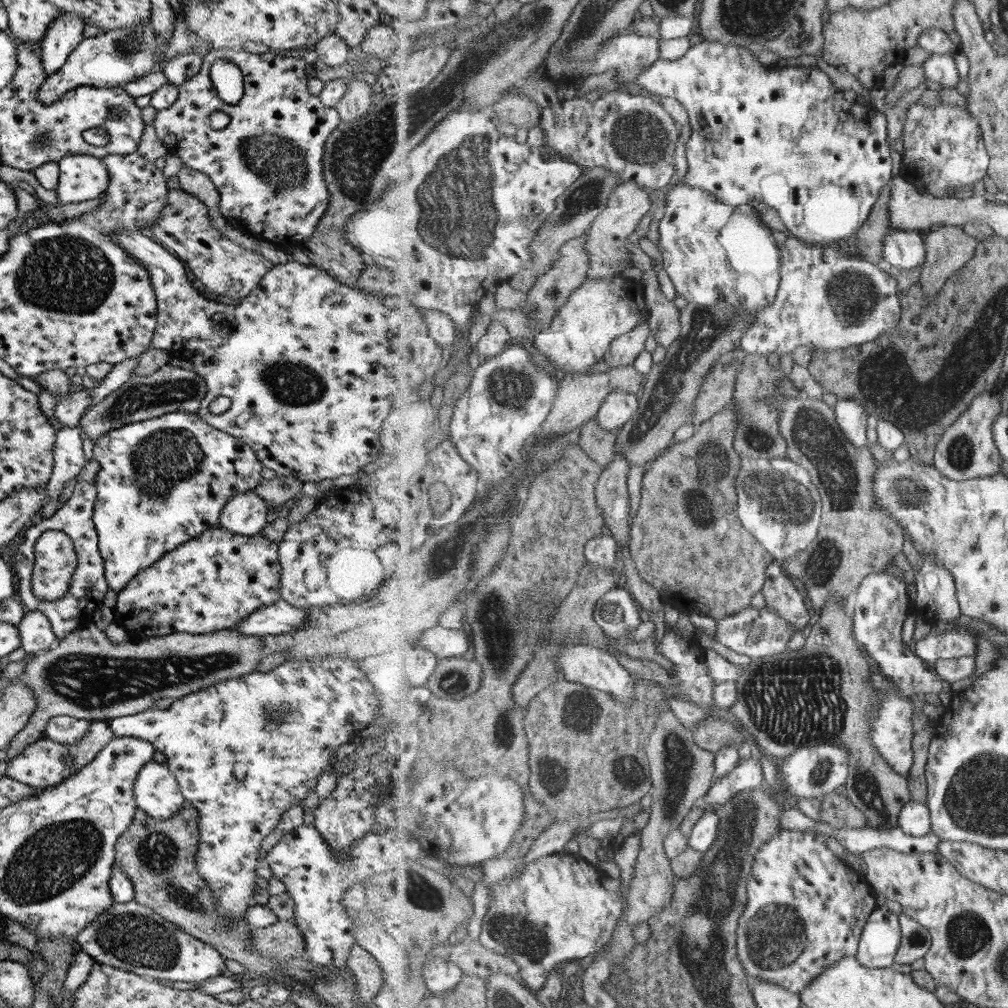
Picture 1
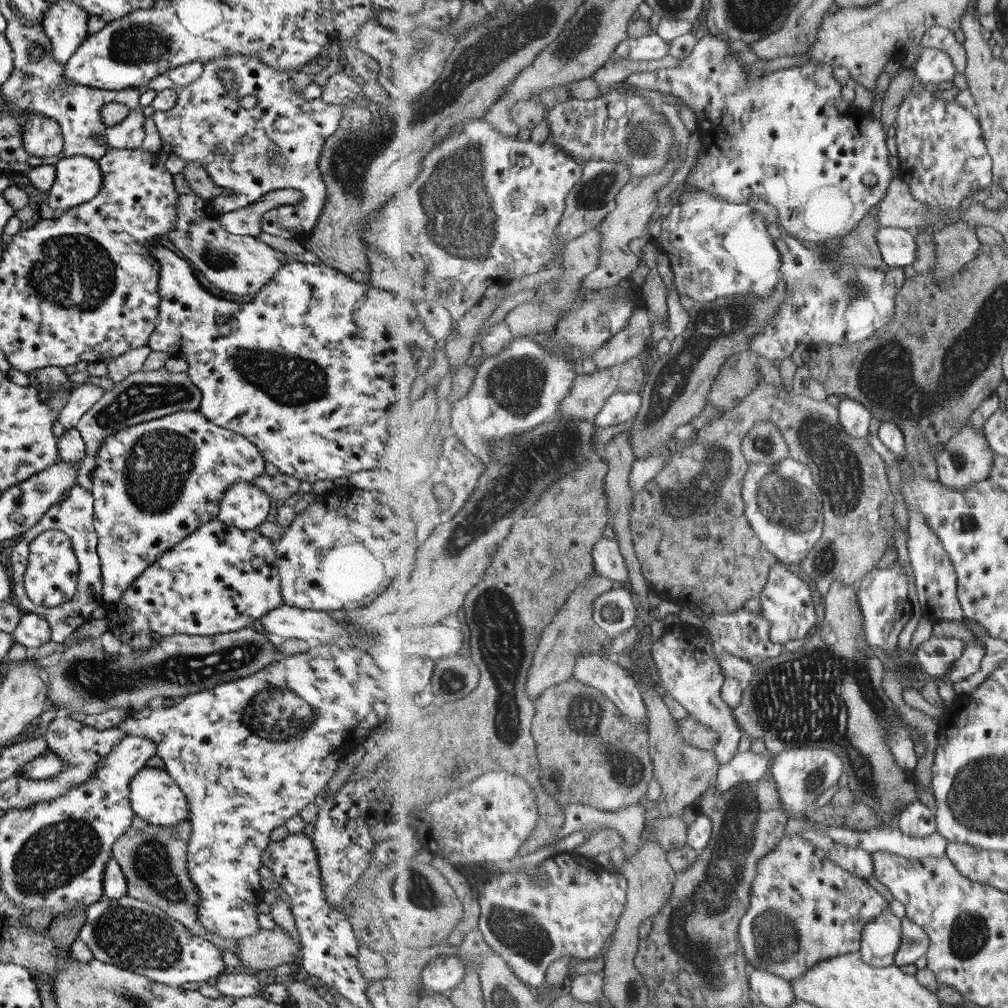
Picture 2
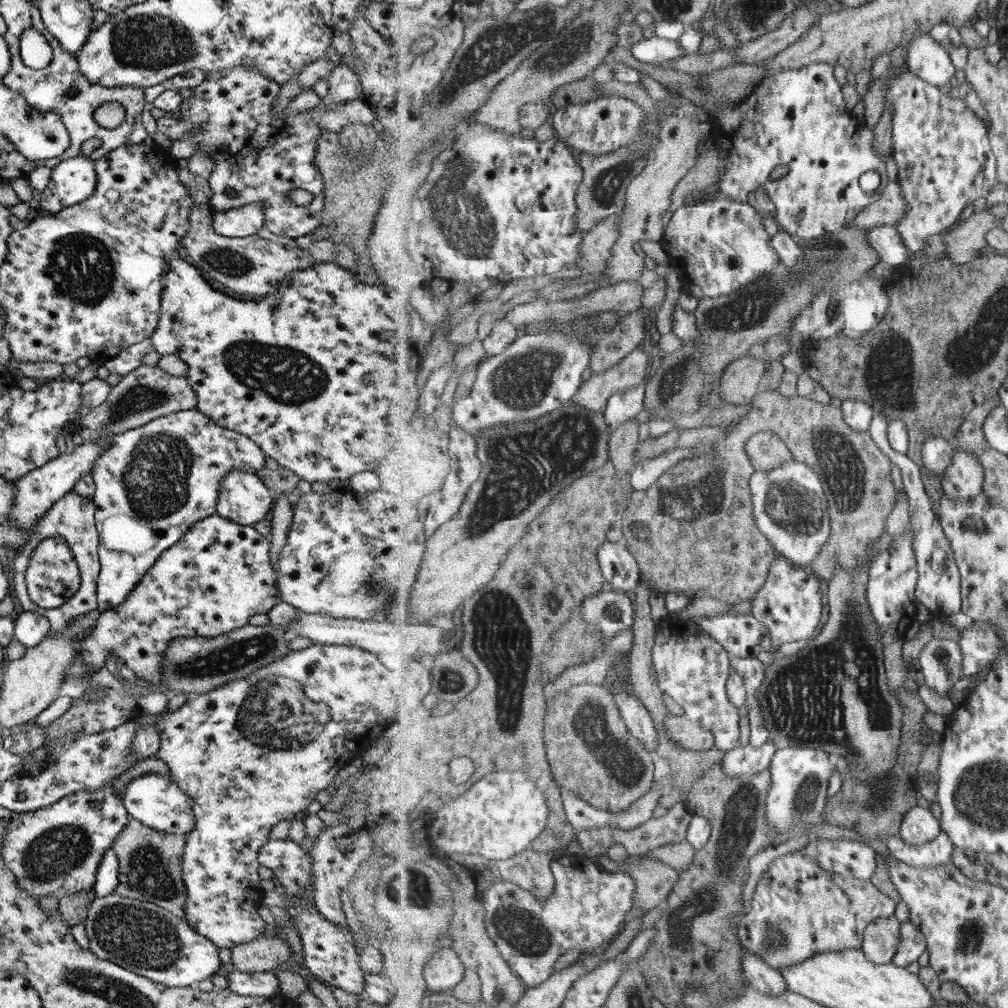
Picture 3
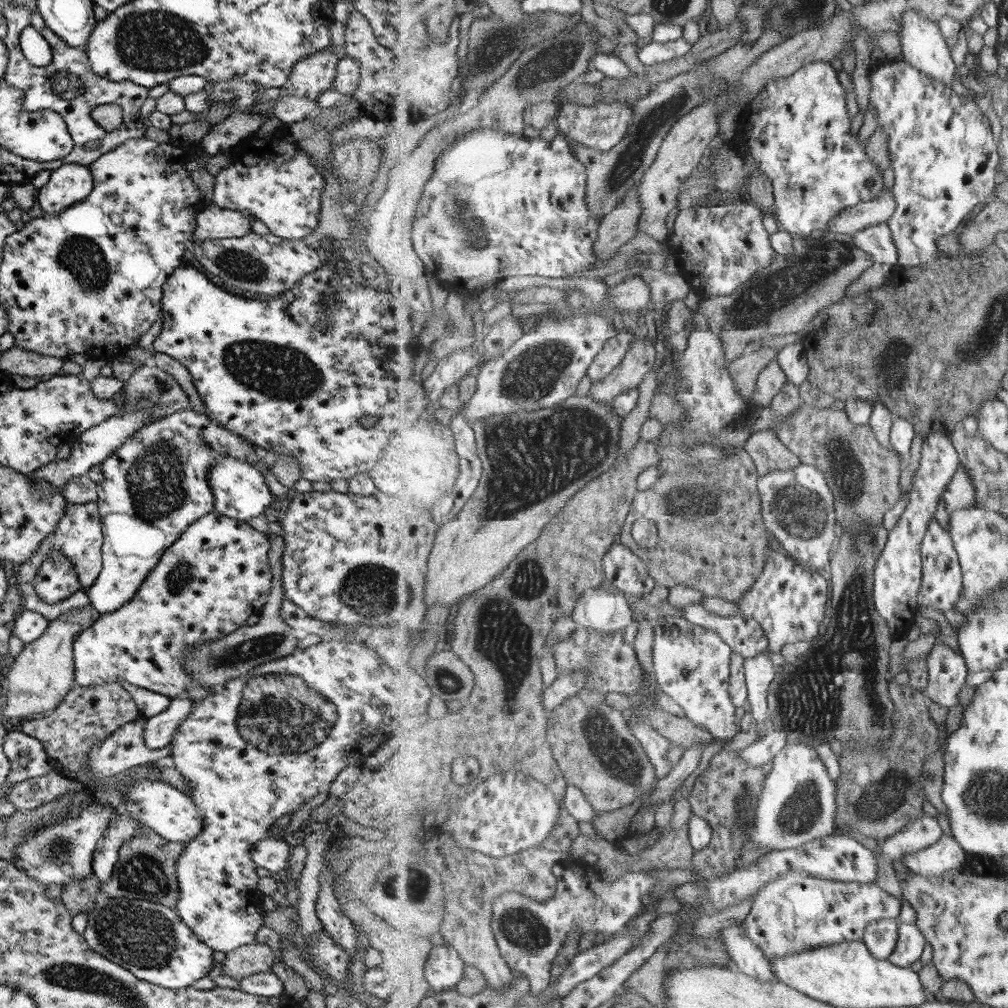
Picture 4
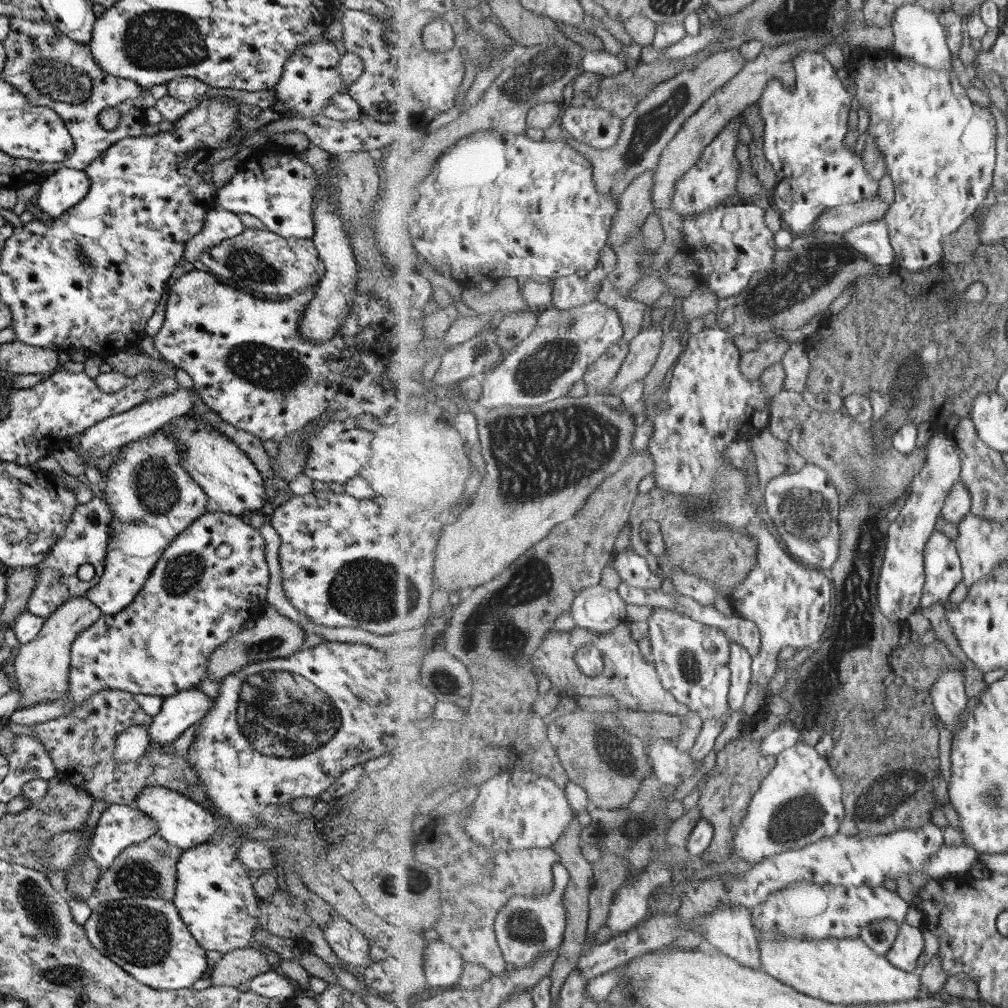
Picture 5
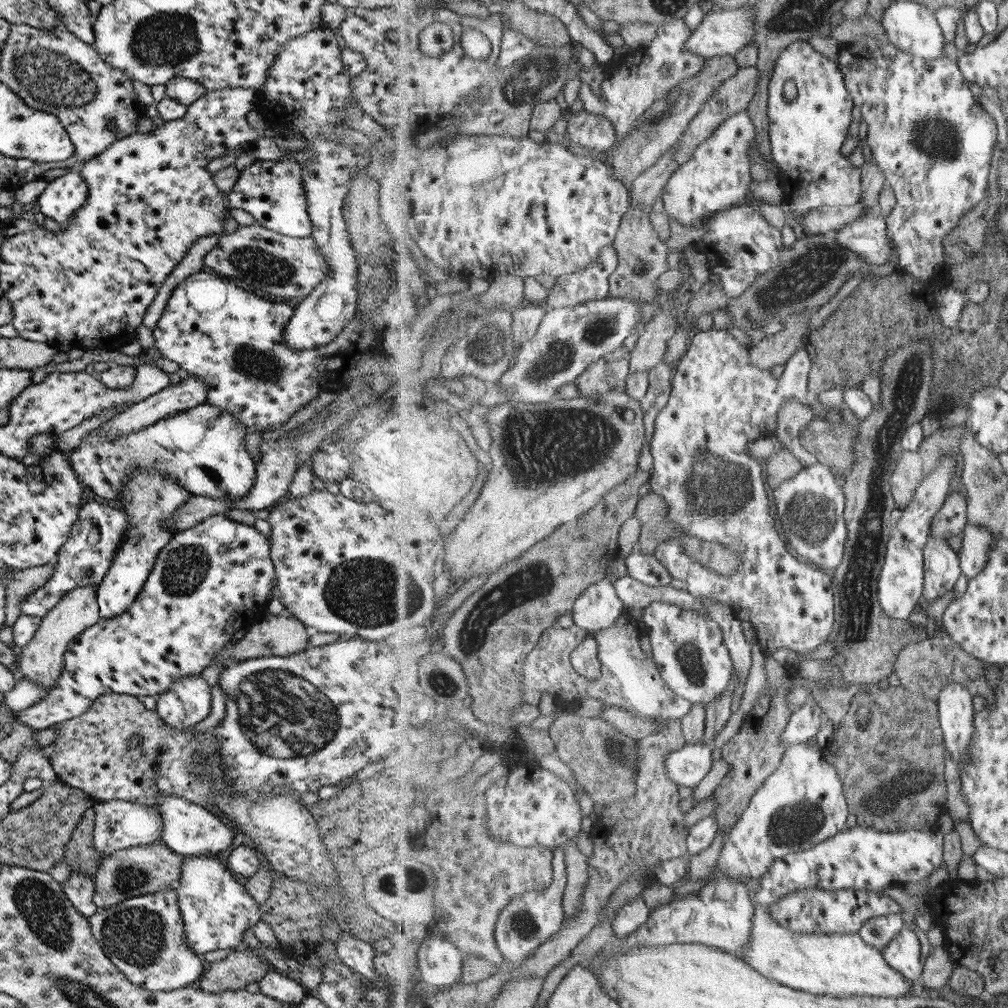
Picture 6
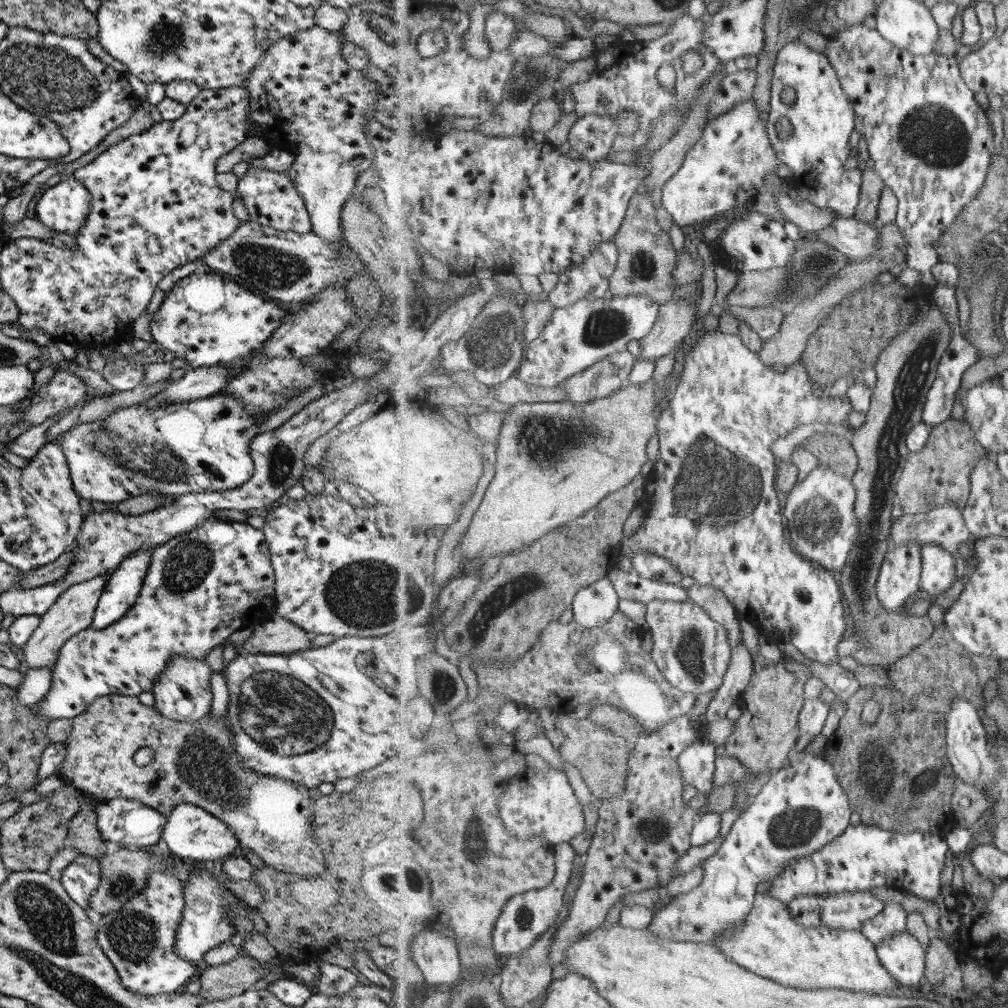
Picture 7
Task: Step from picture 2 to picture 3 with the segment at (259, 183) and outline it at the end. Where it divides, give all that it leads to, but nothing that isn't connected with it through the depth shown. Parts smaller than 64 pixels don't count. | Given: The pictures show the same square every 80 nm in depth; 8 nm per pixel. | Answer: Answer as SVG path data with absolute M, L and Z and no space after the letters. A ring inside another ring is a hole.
M234 66L221 72L214 70L206 74L201 84L192 89L193 97L182 99L175 114L177 117L160 117L155 119L156 131L166 134L170 138L169 156L172 160L185 162L192 154L205 153L214 164L211 174L208 176L208 184L212 195L209 201L213 211L224 211L230 208L239 208L252 202L262 202L262 224L273 235L283 238L299 238L309 234L319 226L322 218L324 203L324 184L317 167L314 165L316 138L320 132L339 133L349 123L370 123L375 119L370 102L361 98L347 101L341 107L333 107L331 103L318 104L308 112L300 112L294 116L284 114L273 117L271 115L271 103L275 100L281 84L273 82L263 76L256 68ZM290 190L303 190L312 197L305 206L297 206L288 201Z

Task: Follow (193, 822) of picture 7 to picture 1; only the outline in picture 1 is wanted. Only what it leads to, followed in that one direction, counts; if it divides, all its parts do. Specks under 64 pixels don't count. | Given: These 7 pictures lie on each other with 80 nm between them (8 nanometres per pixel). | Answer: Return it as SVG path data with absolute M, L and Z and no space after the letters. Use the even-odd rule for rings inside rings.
M153 761L141 765L132 790L135 807L155 820L173 817L186 802L166 765Z

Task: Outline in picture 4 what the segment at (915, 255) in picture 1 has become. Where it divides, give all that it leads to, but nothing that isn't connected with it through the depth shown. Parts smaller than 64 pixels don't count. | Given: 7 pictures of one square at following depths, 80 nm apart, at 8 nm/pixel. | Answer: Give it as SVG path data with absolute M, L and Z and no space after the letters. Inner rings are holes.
M888 222L864 228L856 232L853 238L854 244L867 252L877 264L898 264L899 251Z

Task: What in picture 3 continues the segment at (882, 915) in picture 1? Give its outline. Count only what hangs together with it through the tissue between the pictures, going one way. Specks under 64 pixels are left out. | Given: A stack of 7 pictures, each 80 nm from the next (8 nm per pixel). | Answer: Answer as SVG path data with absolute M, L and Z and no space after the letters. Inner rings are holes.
M894 915L874 920L865 930L862 949L877 964L893 963L901 942L901 925Z

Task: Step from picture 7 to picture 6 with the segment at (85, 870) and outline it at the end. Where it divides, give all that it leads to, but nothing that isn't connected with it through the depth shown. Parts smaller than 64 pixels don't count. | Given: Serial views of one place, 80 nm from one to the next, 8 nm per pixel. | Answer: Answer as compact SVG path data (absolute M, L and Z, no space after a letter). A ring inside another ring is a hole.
M70 872L69 879L62 884L62 891L67 900L85 918L93 916L97 909L95 904L92 903L93 880L94 878L87 877L87 874L83 874L83 872Z

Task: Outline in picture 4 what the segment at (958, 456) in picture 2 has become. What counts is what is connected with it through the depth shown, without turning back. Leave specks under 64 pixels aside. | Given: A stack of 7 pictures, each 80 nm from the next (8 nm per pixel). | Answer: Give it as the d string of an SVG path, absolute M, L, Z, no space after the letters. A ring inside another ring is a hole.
M961 464L956 476L949 483L948 490L944 494L944 502L948 514L958 510L965 510L976 504L976 488L973 484L970 472Z

